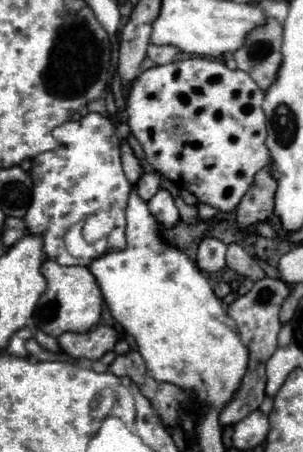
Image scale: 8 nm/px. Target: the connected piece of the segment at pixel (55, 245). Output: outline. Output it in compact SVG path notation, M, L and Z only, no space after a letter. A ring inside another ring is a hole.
M87 114L77 122L69 120L57 126L53 136L57 140L57 148L33 158L31 178L35 188L25 224L31 234L43 236L43 250L49 260L63 266L88 266L107 252L107 242L109 248L125 248L125 206L131 184L127 182L121 166L121 142L115 134L113 122L101 114ZM81 220L85 220L83 234L79 224ZM83 236L97 242L89 244Z

